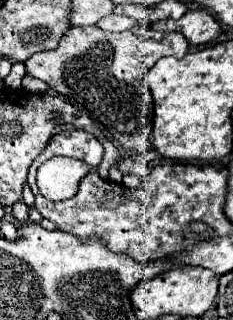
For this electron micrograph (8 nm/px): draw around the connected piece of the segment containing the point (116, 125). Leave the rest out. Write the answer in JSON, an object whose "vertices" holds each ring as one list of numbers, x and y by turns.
{"vertices":[[96,25,70,27,66,31,66,35,62,35,60,45,54,51,40,51,26,61,26,75,44,81,56,93,68,95,68,99,74,99,76,103,84,105,84,111,88,111,88,115,92,115,96,121,100,121,102,127,106,129,106,133,110,135,110,139,116,141,126,151,128,157,122,159,120,171,124,175,134,173,138,177,144,177,150,169,146,167,146,161,136,155,142,155,152,149,152,115,154,115,154,101,152,101,152,91,146,83,146,73,158,59,162,59,166,55,184,57,186,53,188,53,188,43,186,43,184,35,154,31,144,25,136,25,124,33,108,33,108,31,98,29]]}

